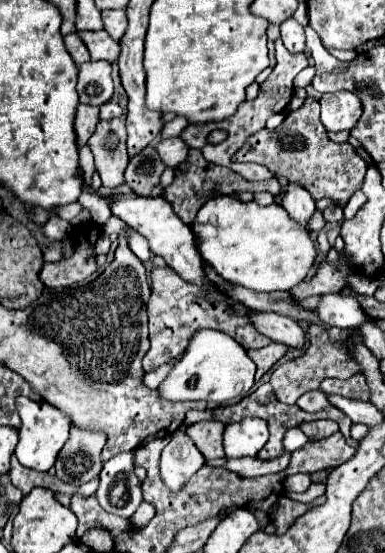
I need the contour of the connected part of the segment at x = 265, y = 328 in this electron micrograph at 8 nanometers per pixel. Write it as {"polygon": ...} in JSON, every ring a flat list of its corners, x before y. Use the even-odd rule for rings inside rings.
{"polygon":[[251,313,251,319,259,333,269,337,275,343,283,343,287,347,301,349,305,345,305,331,291,317,277,313]]}

